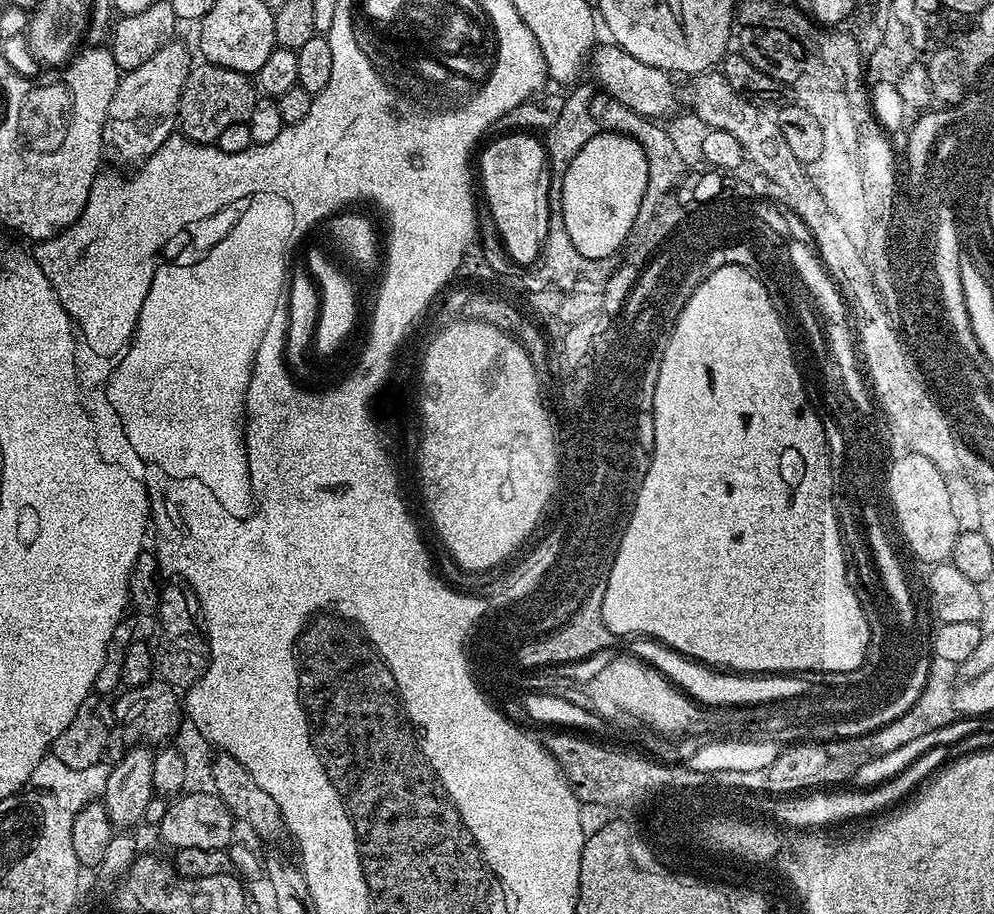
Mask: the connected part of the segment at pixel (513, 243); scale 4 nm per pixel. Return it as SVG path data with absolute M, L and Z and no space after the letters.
M489 143L480 156L480 180L484 183L488 212L496 223L507 257L521 266L533 265L541 257L549 230L547 151L540 153L540 160L504 160L500 148Z

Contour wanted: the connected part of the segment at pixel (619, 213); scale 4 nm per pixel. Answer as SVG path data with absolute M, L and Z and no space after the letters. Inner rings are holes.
M603 132L594 138L590 138L586 142L586 146L582 146L582 150L580 150L578 154L574 156L574 160L570 161L568 164L566 172L568 174L568 179L565 180L564 194L565 216L567 216L566 231L570 236L571 242L573 242L573 247L578 250L579 254L584 255L588 259L602 259L607 256L617 255L628 242L628 235L634 226L636 216L638 216L640 211L645 207L642 202L642 193L644 193L646 182L648 181L648 159L642 150L642 146L634 138L624 136L620 132Z

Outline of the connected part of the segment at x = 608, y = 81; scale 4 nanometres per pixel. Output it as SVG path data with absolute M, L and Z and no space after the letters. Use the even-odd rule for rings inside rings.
M615 42L601 43L593 51L590 57L590 72L597 85L606 94L618 98L622 106L628 112L633 112L639 116L646 116L649 120L659 121L662 117L671 117L677 111L676 108L676 84L669 73L654 66L646 66L634 58L624 48L617 46Z

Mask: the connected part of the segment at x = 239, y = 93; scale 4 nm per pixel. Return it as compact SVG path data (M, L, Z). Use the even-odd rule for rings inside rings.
M200 62L197 68L195 65L189 71L186 86L182 86L179 131L195 144L213 143L218 134L222 134L222 130L227 130L229 126L247 124L250 114L254 114L257 99L255 83L245 73L235 72L217 64Z

